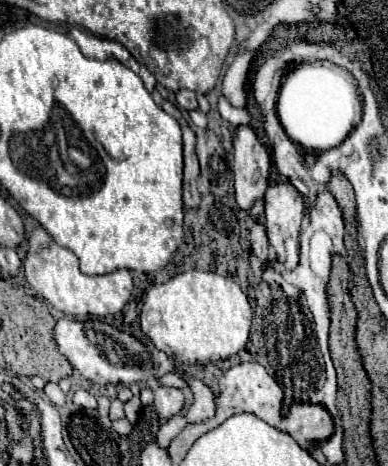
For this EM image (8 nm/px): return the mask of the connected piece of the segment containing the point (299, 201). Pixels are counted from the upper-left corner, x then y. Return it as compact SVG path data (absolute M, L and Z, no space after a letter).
M289 183L271 185L265 193L265 229L269 243L273 245L277 259L287 269L293 269L299 261L299 227L303 219L305 203L301 193Z

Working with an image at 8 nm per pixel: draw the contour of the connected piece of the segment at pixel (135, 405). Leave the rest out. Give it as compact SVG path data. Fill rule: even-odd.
M135 395L133 399L129 399L125 403L125 411L127 411L127 419L131 423L135 423L139 419L139 413L141 413L141 403L139 403L139 395Z

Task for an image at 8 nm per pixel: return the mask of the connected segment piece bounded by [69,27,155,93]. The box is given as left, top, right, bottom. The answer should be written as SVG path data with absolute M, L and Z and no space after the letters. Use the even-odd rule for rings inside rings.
M73 27L69 31L69 37L75 39L75 43L79 45L81 53L85 57L91 57L91 59L101 59L101 61L107 61L107 59L117 59L121 65L129 67L131 71L135 71L141 79L143 79L143 85L147 87L147 91L151 93L155 89L155 75L147 71L147 67L139 65L131 55L129 51L117 43L117 41L107 41L107 39L99 39L95 35L91 35L89 31L81 29L81 27Z

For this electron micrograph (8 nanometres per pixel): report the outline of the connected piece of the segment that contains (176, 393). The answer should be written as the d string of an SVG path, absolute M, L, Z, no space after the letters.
M157 387L155 389L155 409L159 417L169 419L171 415L179 413L183 409L183 393L173 387Z

